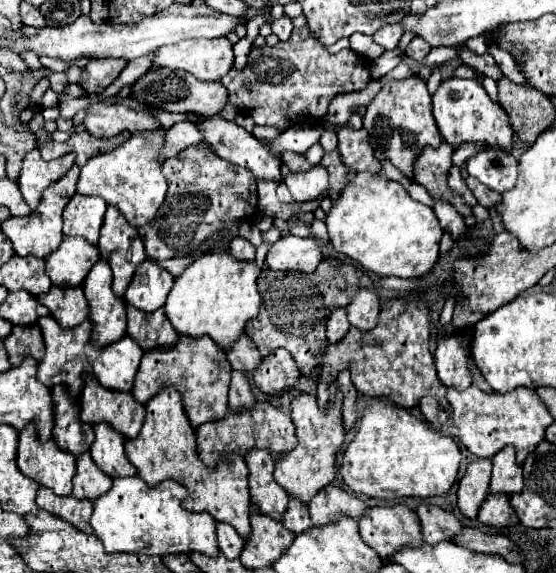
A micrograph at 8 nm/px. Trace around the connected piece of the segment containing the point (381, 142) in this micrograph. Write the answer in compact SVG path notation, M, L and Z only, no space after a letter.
M418 77L392 81L382 87L382 91L368 105L362 127L370 133L370 145L374 149L376 159L388 159L410 181L414 177L414 163L418 155L426 147L438 147L442 143L432 115L432 97L426 89L426 83Z

